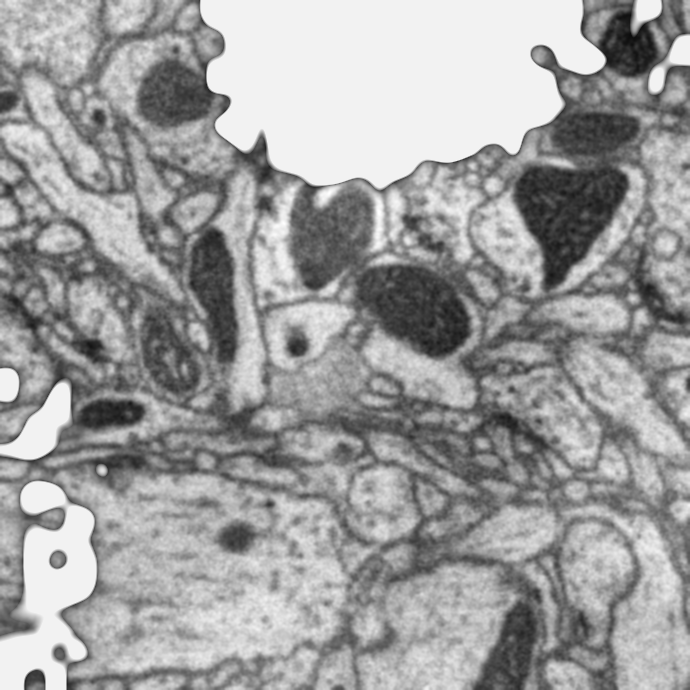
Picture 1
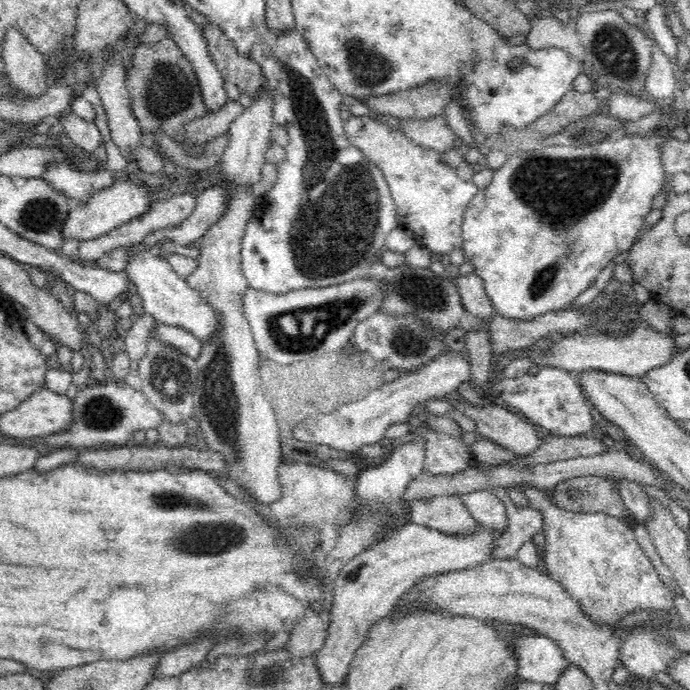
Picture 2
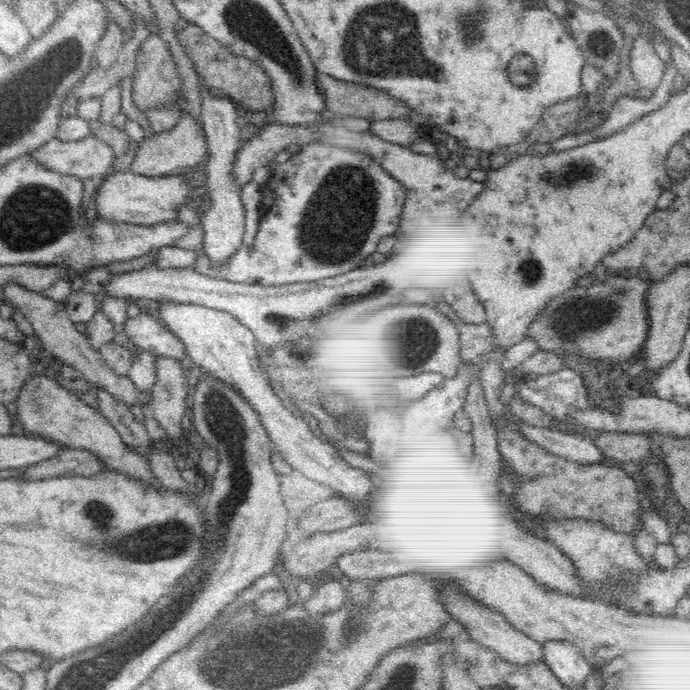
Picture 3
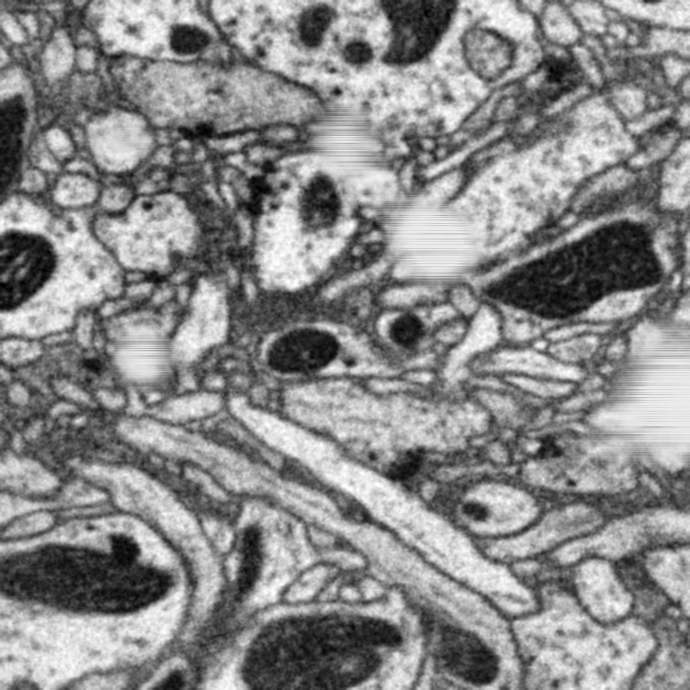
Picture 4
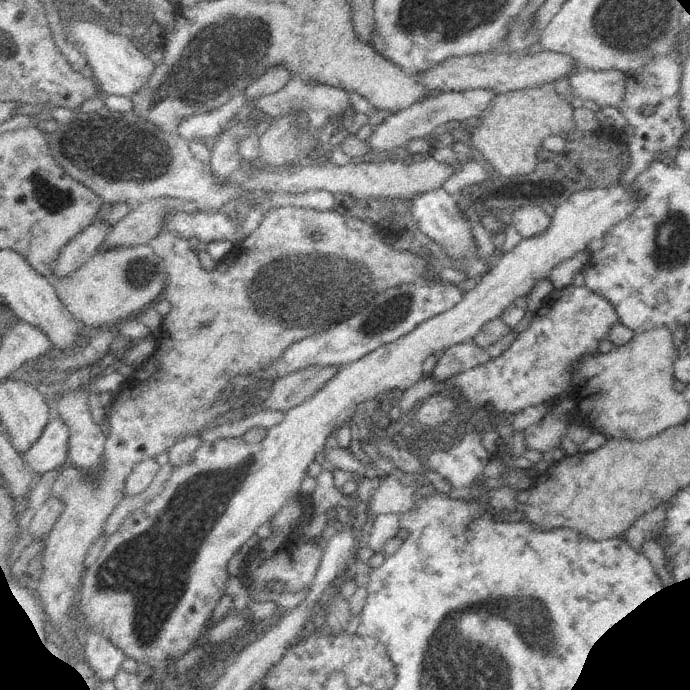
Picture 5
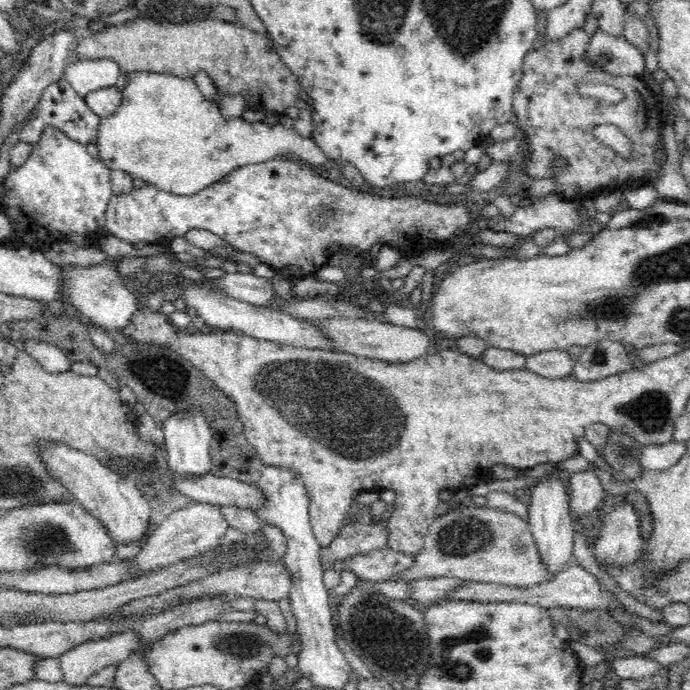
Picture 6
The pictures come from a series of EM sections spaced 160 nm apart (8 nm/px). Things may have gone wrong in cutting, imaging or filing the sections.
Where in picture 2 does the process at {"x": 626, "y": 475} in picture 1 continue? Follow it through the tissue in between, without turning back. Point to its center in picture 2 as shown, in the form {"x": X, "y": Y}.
{"x": 632, "y": 492}

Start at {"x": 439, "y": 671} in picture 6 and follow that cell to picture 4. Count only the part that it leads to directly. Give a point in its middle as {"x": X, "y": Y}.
{"x": 569, "y": 659}

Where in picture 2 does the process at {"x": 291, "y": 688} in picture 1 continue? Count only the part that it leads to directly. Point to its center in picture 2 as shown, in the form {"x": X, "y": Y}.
{"x": 309, "y": 639}

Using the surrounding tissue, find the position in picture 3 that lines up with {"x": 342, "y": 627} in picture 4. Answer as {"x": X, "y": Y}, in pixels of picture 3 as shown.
{"x": 297, "y": 623}

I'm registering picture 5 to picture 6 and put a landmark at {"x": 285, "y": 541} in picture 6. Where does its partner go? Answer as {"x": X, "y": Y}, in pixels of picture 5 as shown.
{"x": 264, "y": 157}

